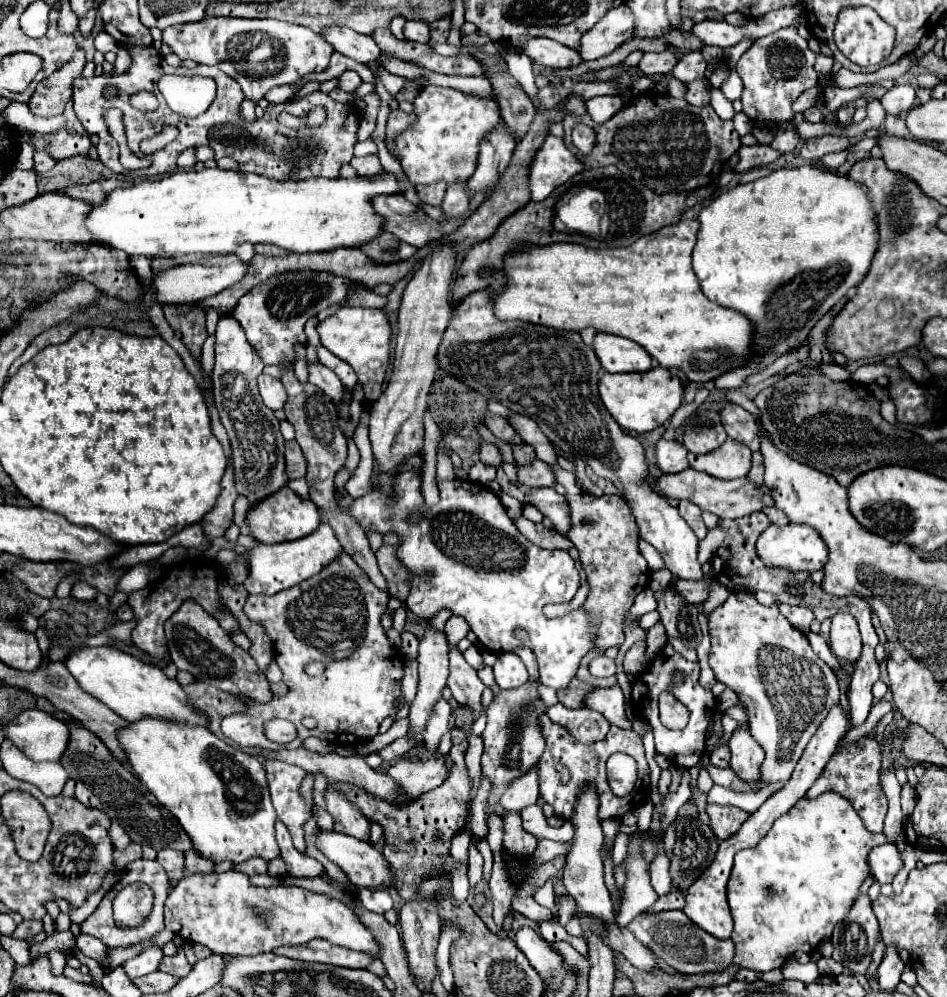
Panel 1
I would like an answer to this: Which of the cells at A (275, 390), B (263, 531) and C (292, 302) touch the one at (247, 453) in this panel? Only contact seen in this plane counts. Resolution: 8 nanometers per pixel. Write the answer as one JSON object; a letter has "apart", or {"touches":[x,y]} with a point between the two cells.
{"A":{"touches":[260,396]},"B":{"touches":[268,495]},"C":{"touches":[247,339]}}

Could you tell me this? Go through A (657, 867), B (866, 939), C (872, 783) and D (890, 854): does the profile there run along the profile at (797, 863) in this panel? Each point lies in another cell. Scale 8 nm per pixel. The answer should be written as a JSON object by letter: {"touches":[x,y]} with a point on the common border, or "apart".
{"A":"apart","B":{"touches":[845,917]},"C":{"touches":[852,807]},"D":{"touches":[868,854]}}

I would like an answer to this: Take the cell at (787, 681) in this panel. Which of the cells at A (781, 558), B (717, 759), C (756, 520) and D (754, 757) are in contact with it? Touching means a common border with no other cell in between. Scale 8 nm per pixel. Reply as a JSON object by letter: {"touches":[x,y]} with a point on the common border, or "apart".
{"A":"apart","B":{"touches":[719,767]},"C":{"touches":[743,592]},"D":{"touches":[745,779]}}

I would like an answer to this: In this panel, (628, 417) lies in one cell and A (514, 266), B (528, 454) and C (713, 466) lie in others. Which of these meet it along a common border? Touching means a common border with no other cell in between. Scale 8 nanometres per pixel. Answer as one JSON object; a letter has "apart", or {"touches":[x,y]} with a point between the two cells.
{"A":{"touches":[665,368]},"B":"apart","C":"apart"}

